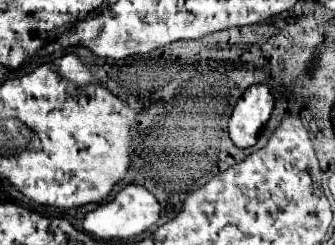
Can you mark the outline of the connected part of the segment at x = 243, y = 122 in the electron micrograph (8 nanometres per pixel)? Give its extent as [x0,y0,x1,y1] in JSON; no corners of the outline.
[228,85,276,147]

